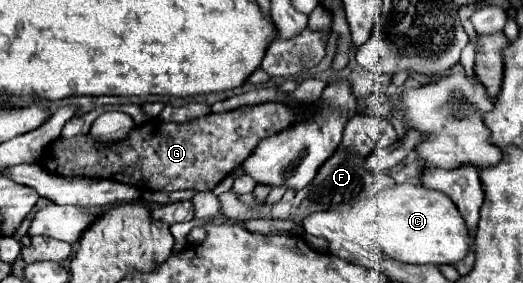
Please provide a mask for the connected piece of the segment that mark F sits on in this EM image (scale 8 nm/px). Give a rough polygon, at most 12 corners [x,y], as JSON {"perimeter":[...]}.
{"perimeter":[[338,146],[302,190],[250,208],[218,196],[234,220],[302,224],[318,210],[340,212],[368,178],[366,158]]}

